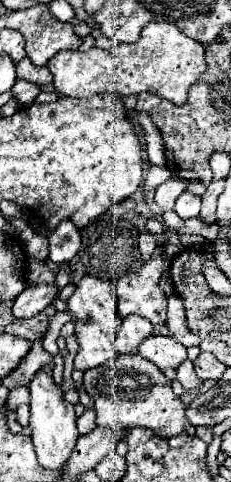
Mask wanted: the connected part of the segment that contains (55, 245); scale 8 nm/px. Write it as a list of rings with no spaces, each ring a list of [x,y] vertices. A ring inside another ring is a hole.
[[[63,220],[49,236],[49,258],[57,264],[69,262],[81,246],[81,236],[79,236],[79,228],[75,228],[75,224],[71,224],[69,220]]]

